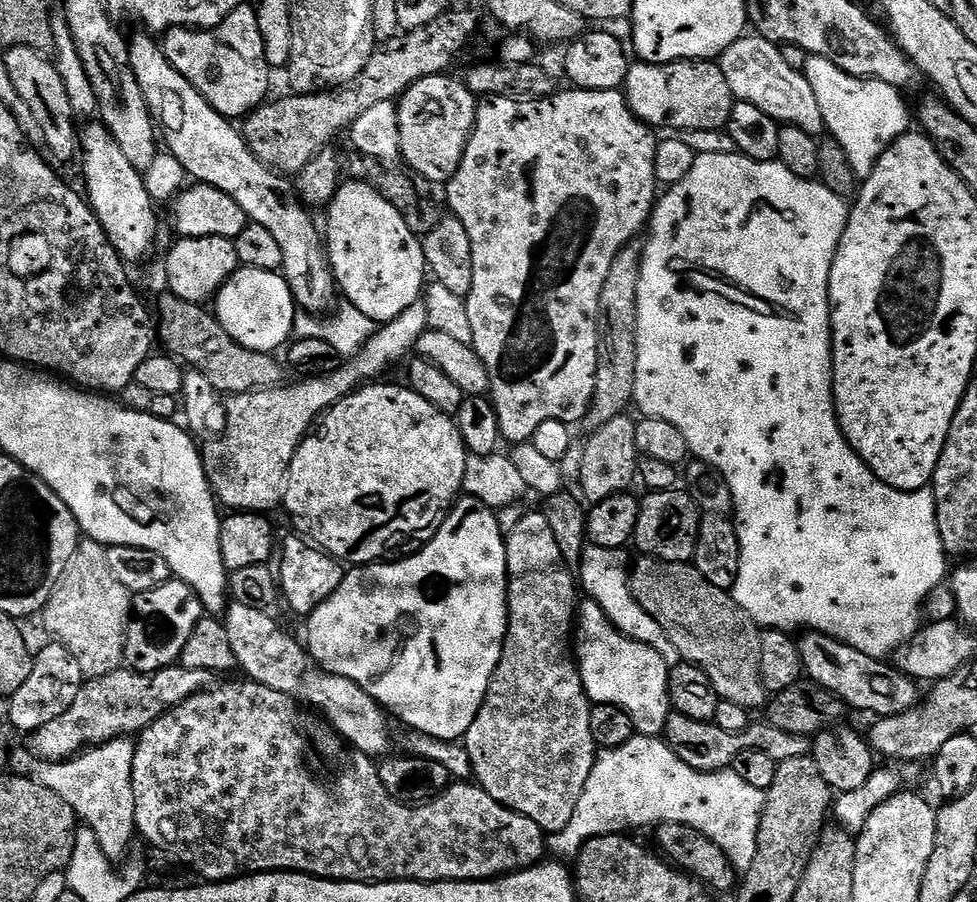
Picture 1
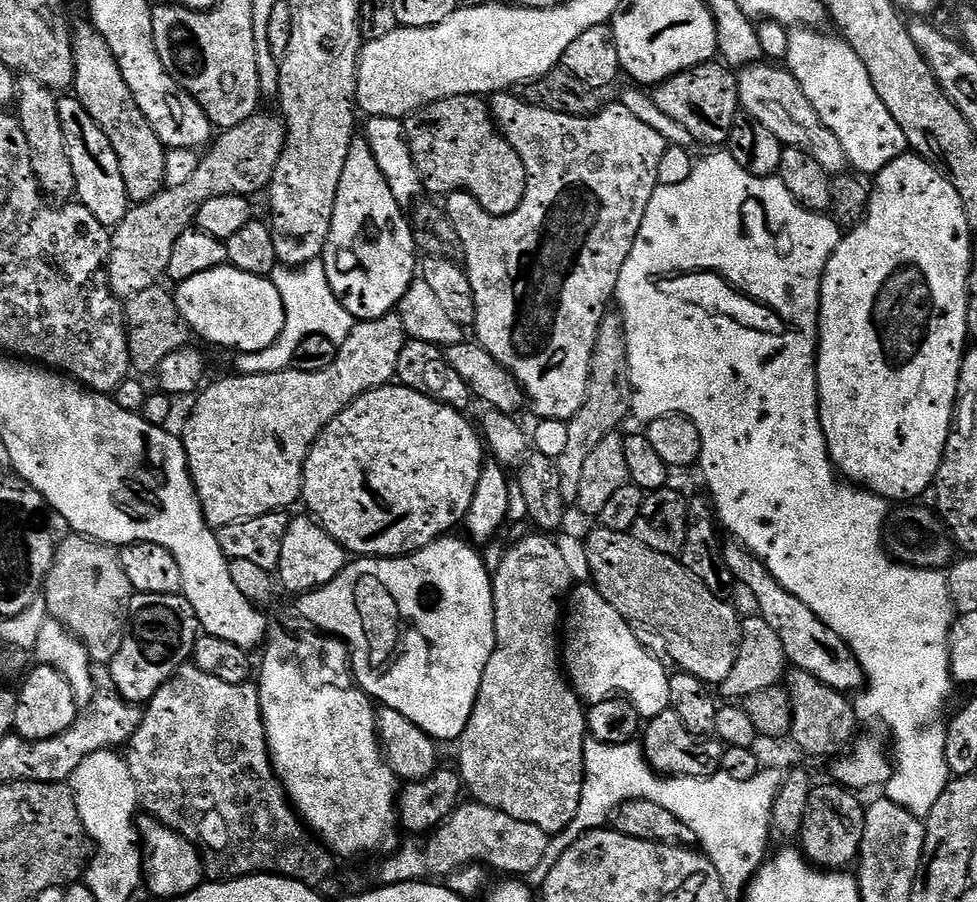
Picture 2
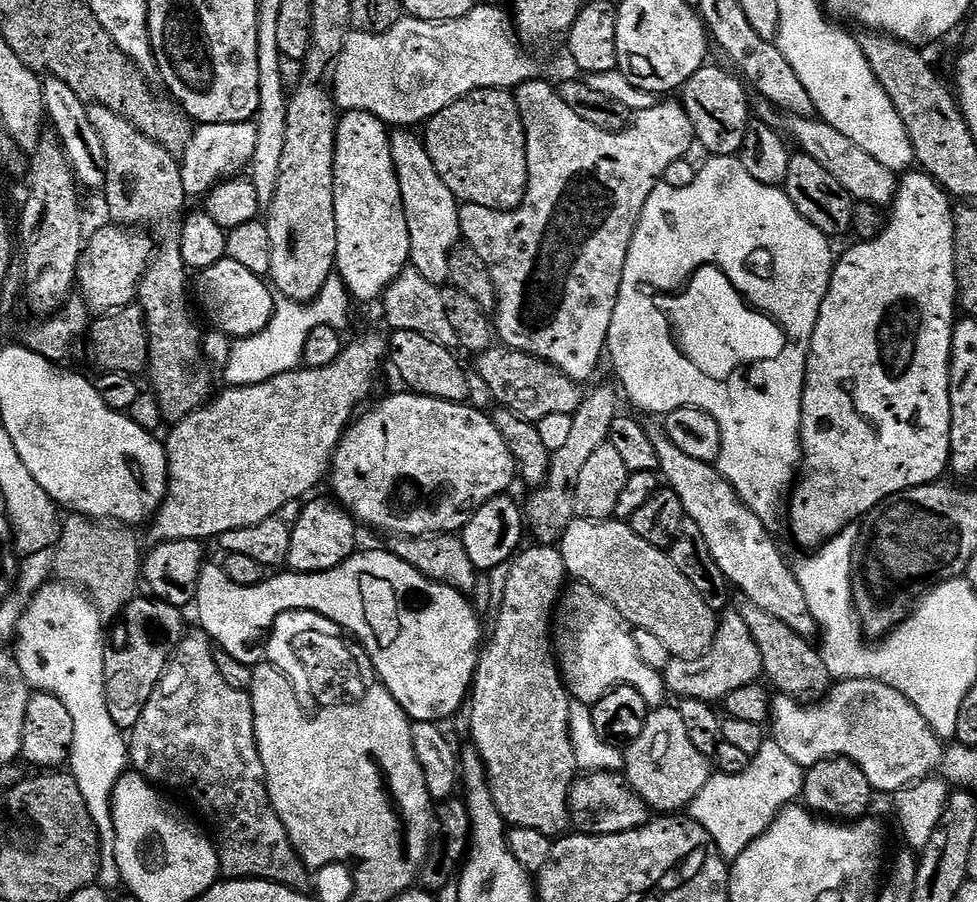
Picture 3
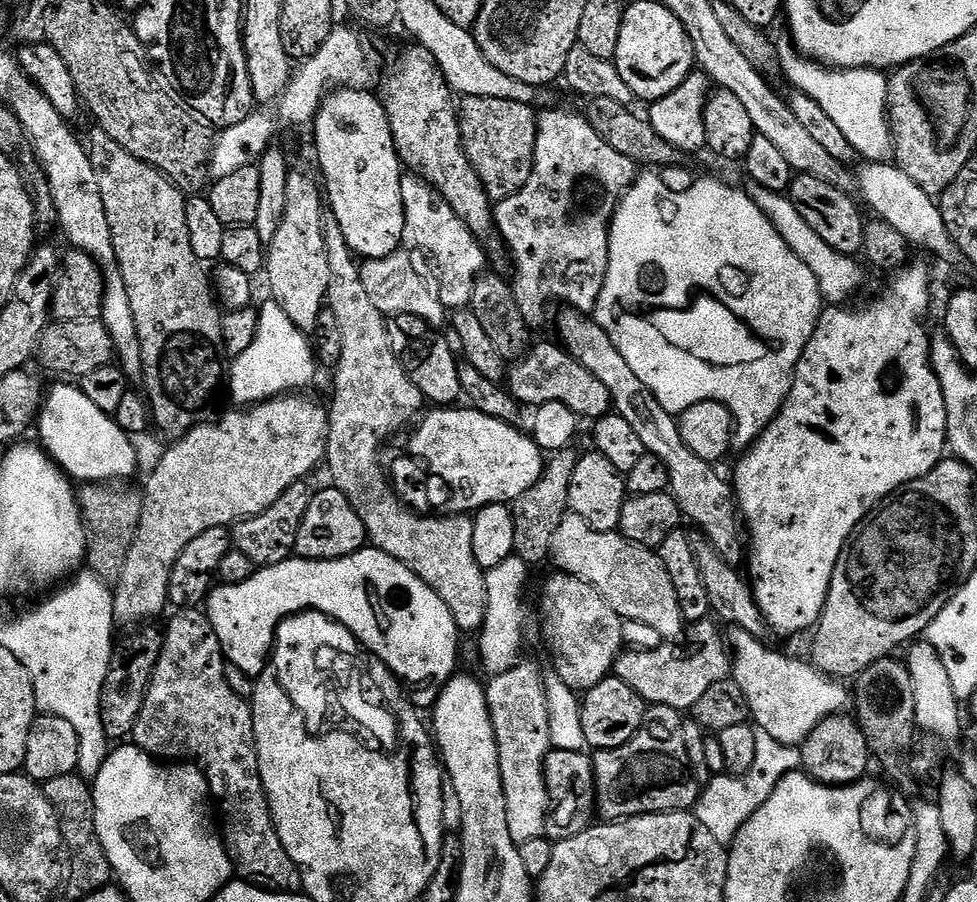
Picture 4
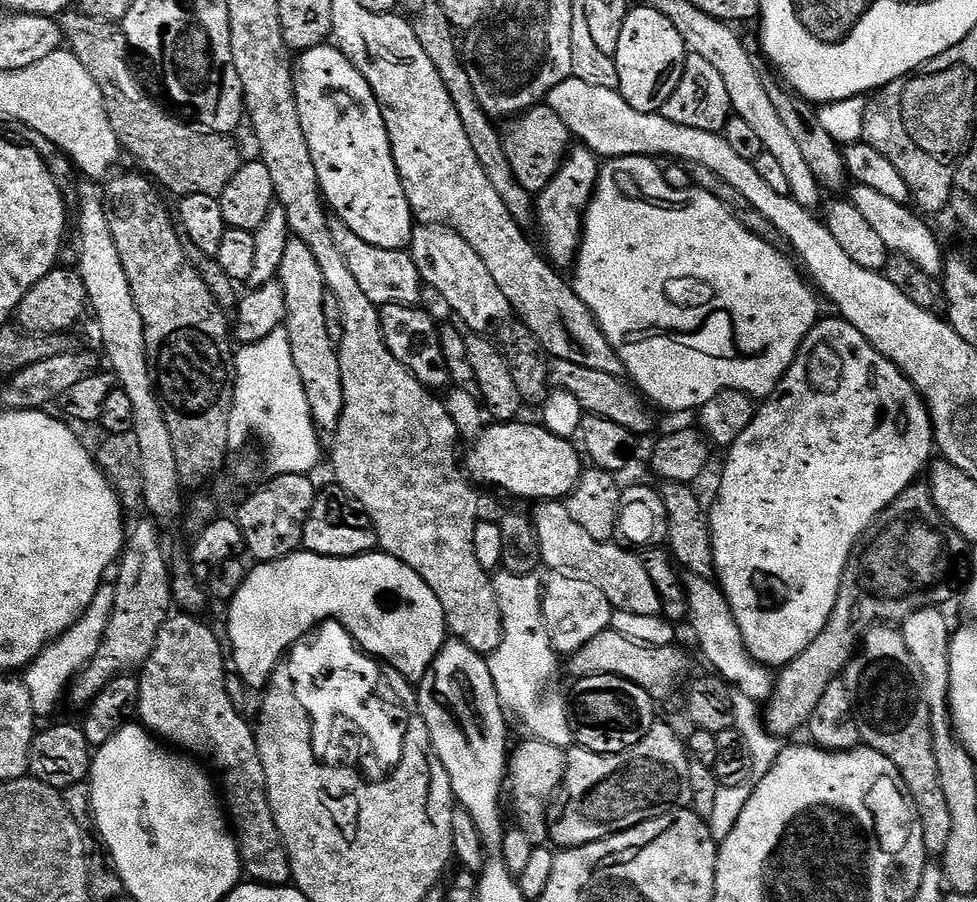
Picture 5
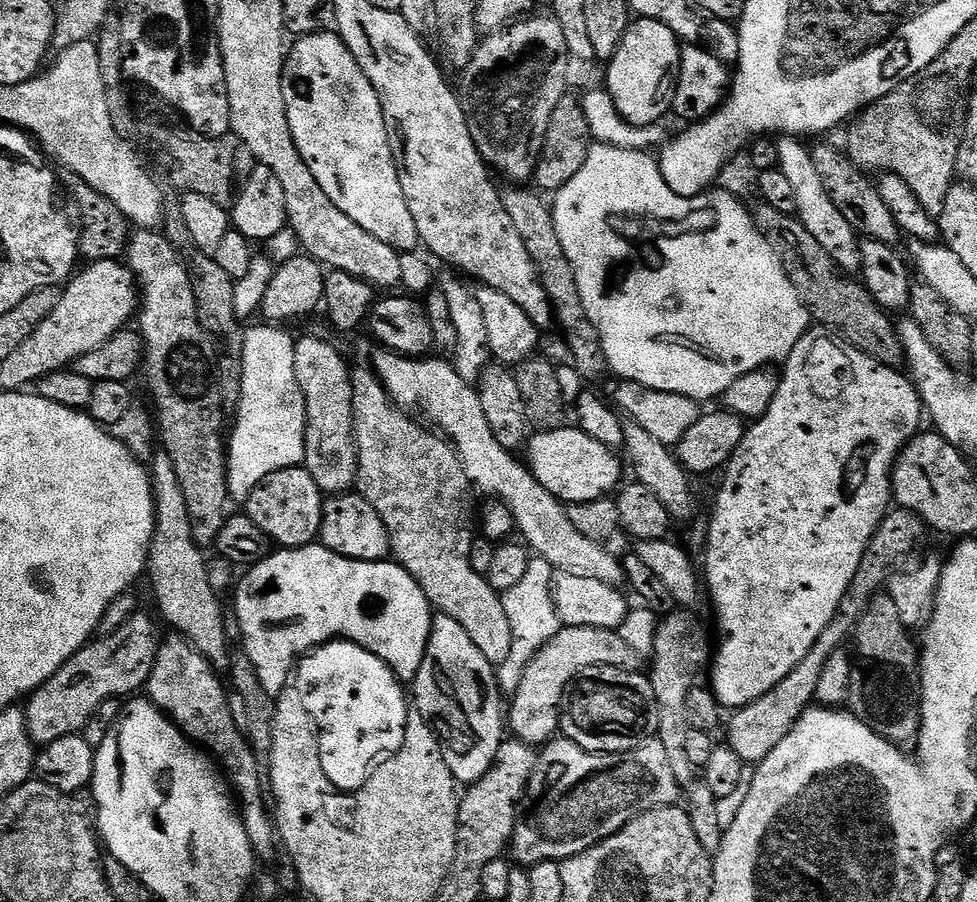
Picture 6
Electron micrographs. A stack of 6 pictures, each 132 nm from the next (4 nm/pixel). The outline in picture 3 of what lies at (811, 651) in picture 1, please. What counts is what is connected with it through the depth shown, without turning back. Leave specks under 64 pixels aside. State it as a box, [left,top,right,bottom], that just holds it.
[652,435,818,637]

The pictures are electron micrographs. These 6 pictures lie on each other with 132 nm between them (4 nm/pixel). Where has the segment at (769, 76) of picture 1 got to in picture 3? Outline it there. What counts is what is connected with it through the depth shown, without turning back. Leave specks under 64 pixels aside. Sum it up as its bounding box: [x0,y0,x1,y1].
[791,118,897,206]

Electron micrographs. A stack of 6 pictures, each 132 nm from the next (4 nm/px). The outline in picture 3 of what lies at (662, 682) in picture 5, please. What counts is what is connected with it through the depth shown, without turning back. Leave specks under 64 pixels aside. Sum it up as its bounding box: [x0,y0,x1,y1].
[662,610,764,702]

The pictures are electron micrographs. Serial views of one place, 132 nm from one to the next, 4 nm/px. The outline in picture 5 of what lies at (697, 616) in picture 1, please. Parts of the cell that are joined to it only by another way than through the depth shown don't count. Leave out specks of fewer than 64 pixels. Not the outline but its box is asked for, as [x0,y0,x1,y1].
[530,500,661,616]

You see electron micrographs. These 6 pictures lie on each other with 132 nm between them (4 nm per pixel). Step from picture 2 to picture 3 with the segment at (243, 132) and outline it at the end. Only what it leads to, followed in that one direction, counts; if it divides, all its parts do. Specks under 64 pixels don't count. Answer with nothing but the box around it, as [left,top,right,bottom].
[75,222,154,317]

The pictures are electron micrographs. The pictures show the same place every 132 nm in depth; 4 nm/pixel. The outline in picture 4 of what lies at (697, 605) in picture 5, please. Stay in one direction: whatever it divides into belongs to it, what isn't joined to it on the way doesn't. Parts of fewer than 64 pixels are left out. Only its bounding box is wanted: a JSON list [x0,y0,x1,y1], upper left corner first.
[726,628,850,746]

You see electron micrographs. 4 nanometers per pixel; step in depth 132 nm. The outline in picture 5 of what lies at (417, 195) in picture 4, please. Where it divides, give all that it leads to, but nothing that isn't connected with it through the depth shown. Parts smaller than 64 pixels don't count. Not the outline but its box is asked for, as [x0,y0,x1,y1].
[410,224,513,333]

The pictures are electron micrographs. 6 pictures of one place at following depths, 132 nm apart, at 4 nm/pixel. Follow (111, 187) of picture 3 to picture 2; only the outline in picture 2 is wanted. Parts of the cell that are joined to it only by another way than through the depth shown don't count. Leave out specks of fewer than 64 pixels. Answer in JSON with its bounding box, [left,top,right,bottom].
[71,22,166,202]

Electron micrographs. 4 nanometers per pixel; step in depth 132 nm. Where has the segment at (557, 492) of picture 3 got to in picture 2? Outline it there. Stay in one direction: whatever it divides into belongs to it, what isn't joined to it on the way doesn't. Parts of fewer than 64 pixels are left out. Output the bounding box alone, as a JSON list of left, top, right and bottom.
[555,315,632,505]

